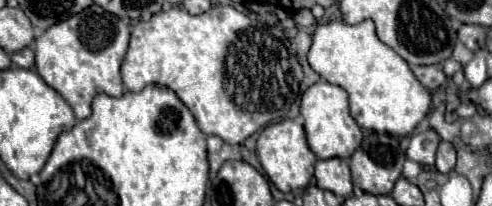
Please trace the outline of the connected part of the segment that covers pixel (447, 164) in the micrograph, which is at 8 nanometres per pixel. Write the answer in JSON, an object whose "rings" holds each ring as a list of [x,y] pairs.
{"rings":[[[439,142],[435,166],[443,174],[449,174],[455,168],[455,148],[453,148],[451,142]]]}

